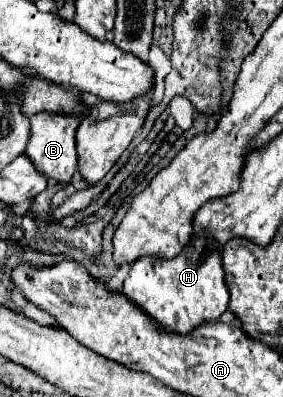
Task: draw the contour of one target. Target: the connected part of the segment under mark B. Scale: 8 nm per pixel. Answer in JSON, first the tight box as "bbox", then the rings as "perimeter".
{"bbox":[25,115,81,183],"perimeter":[[[31,115],[31,139],[25,149],[25,155],[35,163],[39,171],[43,171],[49,179],[69,183],[73,173],[77,171],[77,151],[75,151],[75,131],[81,119],[75,115]]]}

